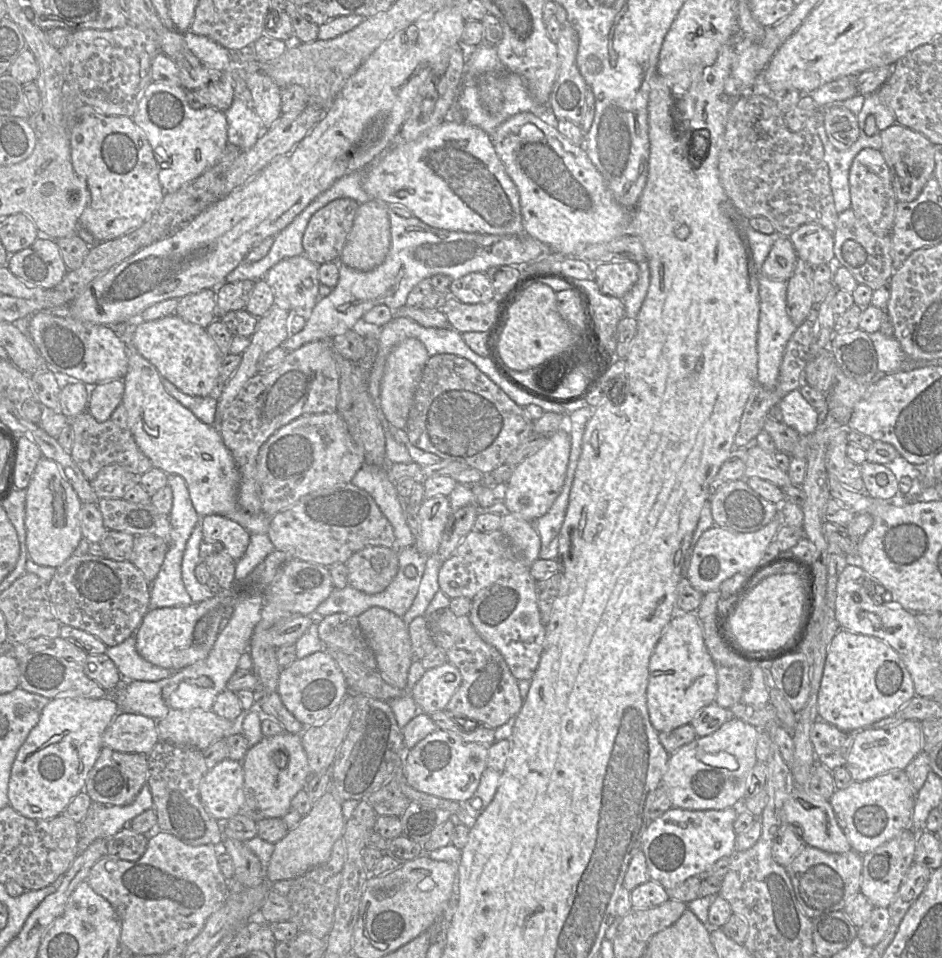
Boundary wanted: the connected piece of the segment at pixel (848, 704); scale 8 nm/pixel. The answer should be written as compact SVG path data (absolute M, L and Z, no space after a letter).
M839 629L827 652L817 699L818 720L856 733L893 715L913 696L911 675L890 645L874 636Z

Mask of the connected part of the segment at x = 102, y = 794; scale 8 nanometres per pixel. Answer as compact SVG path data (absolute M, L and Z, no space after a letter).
M103 746L94 766L88 773L85 791L93 802L116 806L129 805L147 783L147 777L147 754L119 752Z

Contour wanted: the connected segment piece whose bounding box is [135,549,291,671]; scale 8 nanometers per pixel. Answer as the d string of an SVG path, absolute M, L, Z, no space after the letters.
M275 549L245 578L234 580L231 588L221 589L209 599L185 607L149 610L135 630L137 652L153 665L175 671L206 658L220 634L219 625L225 616L226 609L234 608L247 598L264 595L279 569L290 559L287 553Z

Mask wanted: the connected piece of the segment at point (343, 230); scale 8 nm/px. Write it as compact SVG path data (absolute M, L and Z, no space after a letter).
M340 198L316 211L303 235L304 254L318 265L337 262L359 206L353 199Z

